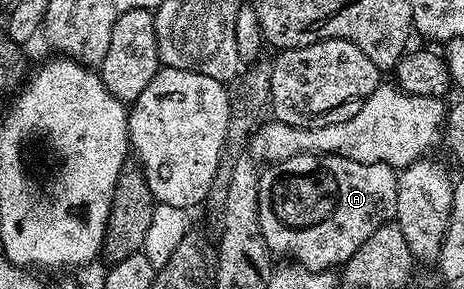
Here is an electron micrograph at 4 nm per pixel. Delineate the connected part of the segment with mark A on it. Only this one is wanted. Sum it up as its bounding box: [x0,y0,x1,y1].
[259,154,398,272]

